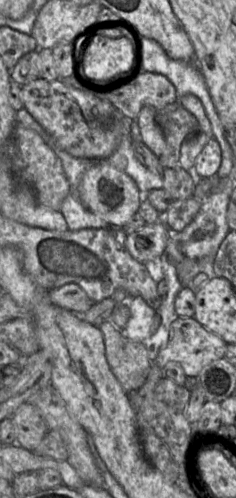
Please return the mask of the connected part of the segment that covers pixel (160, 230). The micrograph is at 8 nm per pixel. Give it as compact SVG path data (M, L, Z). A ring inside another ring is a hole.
M163 222L146 224L126 233L125 248L138 262L146 264L163 254L169 237L169 227Z

